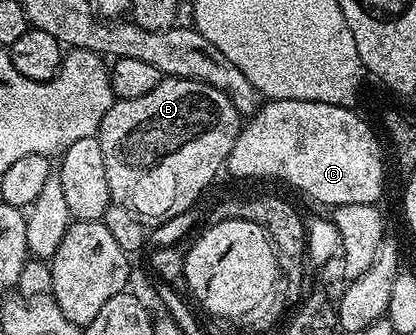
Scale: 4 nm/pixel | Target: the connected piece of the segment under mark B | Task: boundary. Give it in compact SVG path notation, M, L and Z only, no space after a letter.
M164 77L143 97L116 99L106 117L102 117L98 132L113 203L129 207L145 221L176 219L186 214L211 185L212 178L227 164L241 126L242 116L234 109L226 93L214 89L214 85L193 79Z

